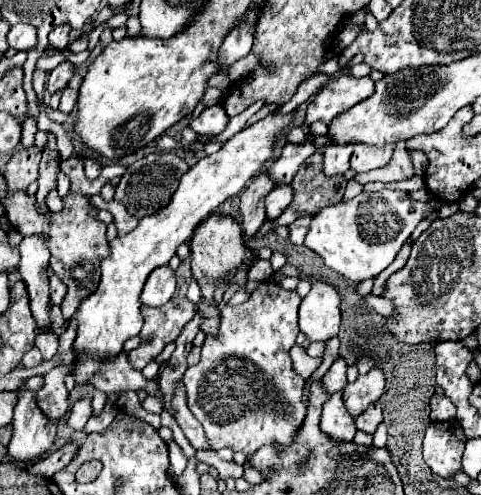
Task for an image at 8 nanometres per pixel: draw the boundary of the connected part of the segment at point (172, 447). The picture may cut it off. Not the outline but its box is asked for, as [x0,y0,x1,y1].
[167,439,187,477]

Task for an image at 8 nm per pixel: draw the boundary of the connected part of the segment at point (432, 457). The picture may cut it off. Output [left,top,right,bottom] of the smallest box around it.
[423,423,465,477]

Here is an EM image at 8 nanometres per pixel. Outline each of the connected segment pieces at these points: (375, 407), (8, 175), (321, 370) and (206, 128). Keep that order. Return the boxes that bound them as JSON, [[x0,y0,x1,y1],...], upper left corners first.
[[355,403,383,435],[3,147,41,189],[303,339,339,406],[189,105,229,135]]

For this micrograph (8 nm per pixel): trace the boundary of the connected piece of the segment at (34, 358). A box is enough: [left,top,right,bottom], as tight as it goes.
[21,347,43,367]

